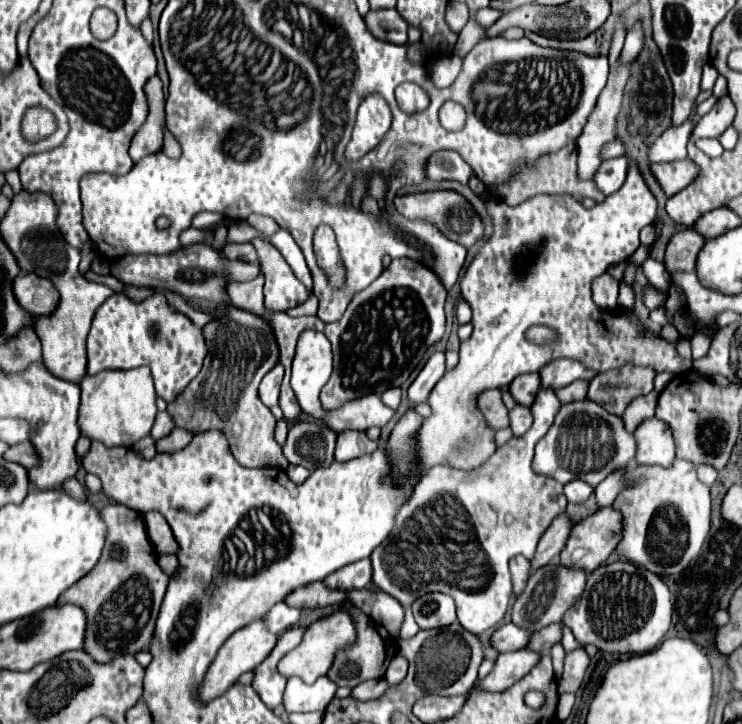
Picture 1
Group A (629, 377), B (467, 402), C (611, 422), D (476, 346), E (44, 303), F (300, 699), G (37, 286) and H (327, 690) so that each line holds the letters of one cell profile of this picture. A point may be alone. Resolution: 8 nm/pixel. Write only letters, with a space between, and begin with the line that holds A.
A
B D
C
E G
F H

